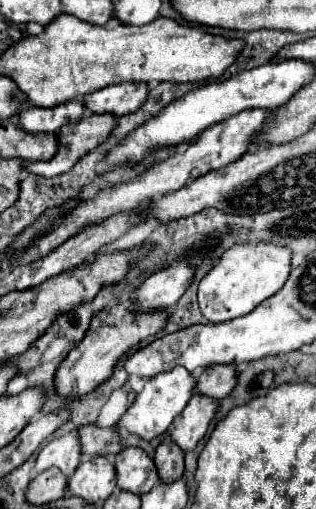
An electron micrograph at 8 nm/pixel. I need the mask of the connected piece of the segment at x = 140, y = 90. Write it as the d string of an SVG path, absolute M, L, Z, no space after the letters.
M118 83L86 95L82 101L92 113L112 113L116 117L128 115L144 105L148 99L146 83Z

